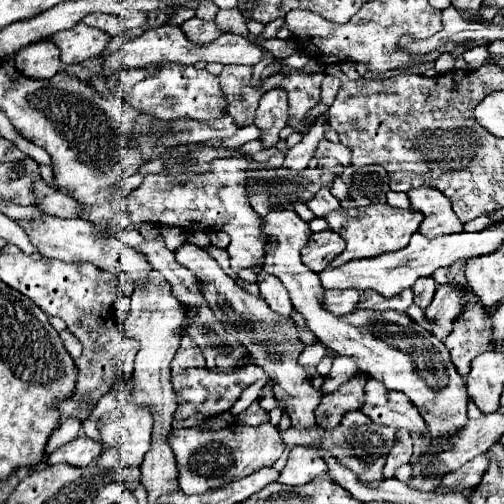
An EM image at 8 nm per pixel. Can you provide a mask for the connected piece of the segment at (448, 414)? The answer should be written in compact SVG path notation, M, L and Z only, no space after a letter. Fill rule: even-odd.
M271 246L265 254L263 270L283 282L291 296L293 308L305 318L307 328L317 336L319 342L333 348L341 356L357 356L365 374L371 374L387 388L409 396L409 400L419 408L433 438L447 438L457 432L457 428L467 424L467 404L471 398L467 394L467 384L451 364L449 350L405 312L377 312L369 308L357 308L355 312L343 316L331 314L323 308L325 290L319 282L319 276L305 268L299 252L297 256L289 256L289 252L273 252Z

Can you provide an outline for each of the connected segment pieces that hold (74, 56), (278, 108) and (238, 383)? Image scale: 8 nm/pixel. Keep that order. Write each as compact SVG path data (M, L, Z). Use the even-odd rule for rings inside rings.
M79 22L69 30L53 34L51 40L59 46L63 64L79 64L87 58L103 54L103 50L109 46L113 38L109 38L109 34L99 28Z
M273 88L263 94L257 106L257 116L255 124L261 128L261 140L265 146L275 146L279 140L279 132L285 128L289 114L287 114L289 102L287 102L287 92L283 88Z
M183 334L183 344L177 350L177 356L173 358L173 366L171 366L171 376L173 376L171 382L173 382L173 390L177 394L177 402L179 402L179 406L175 410L175 418L177 420L189 418L195 412L209 418L209 416L229 410L237 402L237 398L239 398L237 394L253 382L251 378L243 378L243 376L263 376L265 374L265 370L261 366L257 366L251 356L245 356L243 360L245 360L245 364L235 366L229 372L209 370L205 366L205 358L203 358L199 346L195 346L195 344L189 346L189 334ZM225 394L229 394L229 396L225 396Z

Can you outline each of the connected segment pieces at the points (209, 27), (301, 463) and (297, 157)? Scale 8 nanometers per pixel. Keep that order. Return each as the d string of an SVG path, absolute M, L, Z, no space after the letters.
M191 18L191 20L183 22L181 30L195 44L209 44L209 42L217 40L217 36L221 36L221 30L215 26L215 22L203 22L199 18Z
M295 446L285 468L279 474L279 482L287 486L303 486L317 476L325 476L325 462L315 456L313 448Z
M327 120L325 122L315 122L309 128L309 132L303 136L303 140L299 144L295 144L293 148L289 148L283 166L291 168L291 170L303 170L309 164L309 160L313 158L313 154L317 150L317 144L325 138L327 128L329 128Z

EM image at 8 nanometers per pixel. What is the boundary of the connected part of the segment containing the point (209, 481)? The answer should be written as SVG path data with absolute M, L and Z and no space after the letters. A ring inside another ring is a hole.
M269 422L259 424L255 428L251 426L227 426L221 430L203 430L203 428L183 428L183 430L171 430L169 434L169 446L175 452L175 460L177 460L177 472L179 472L179 486L185 494L203 494L207 490L213 488L221 488L241 476L247 476L249 472L255 472L257 468L263 466L271 466L275 464L275 460L281 456L281 452L285 450L285 442L279 436L279 430L275 426L271 426Z

